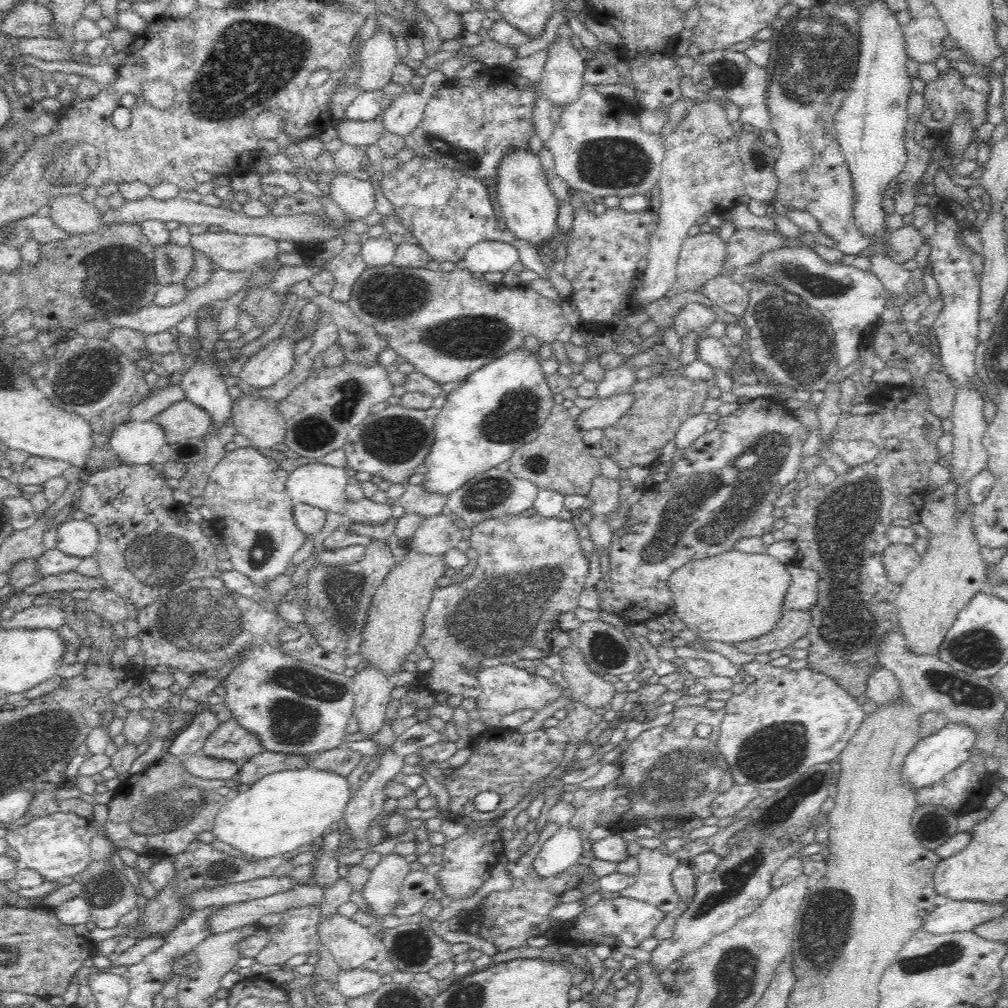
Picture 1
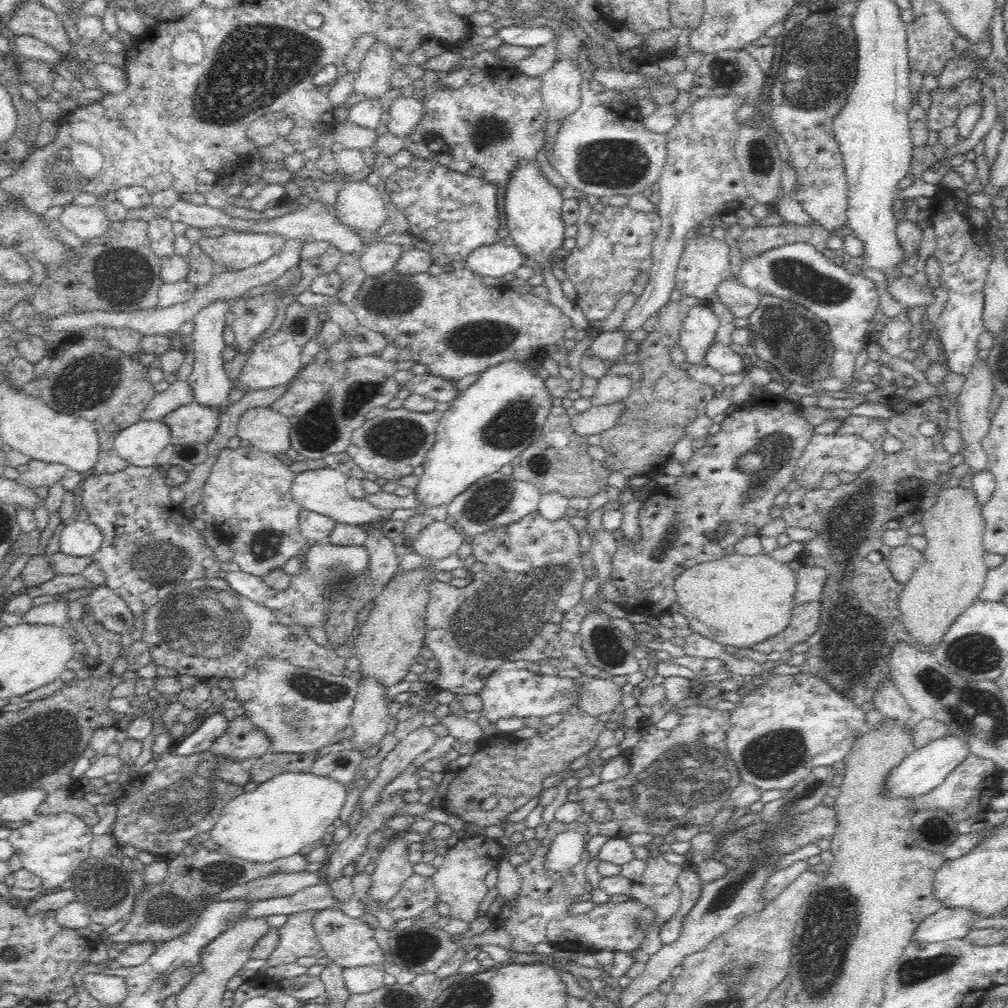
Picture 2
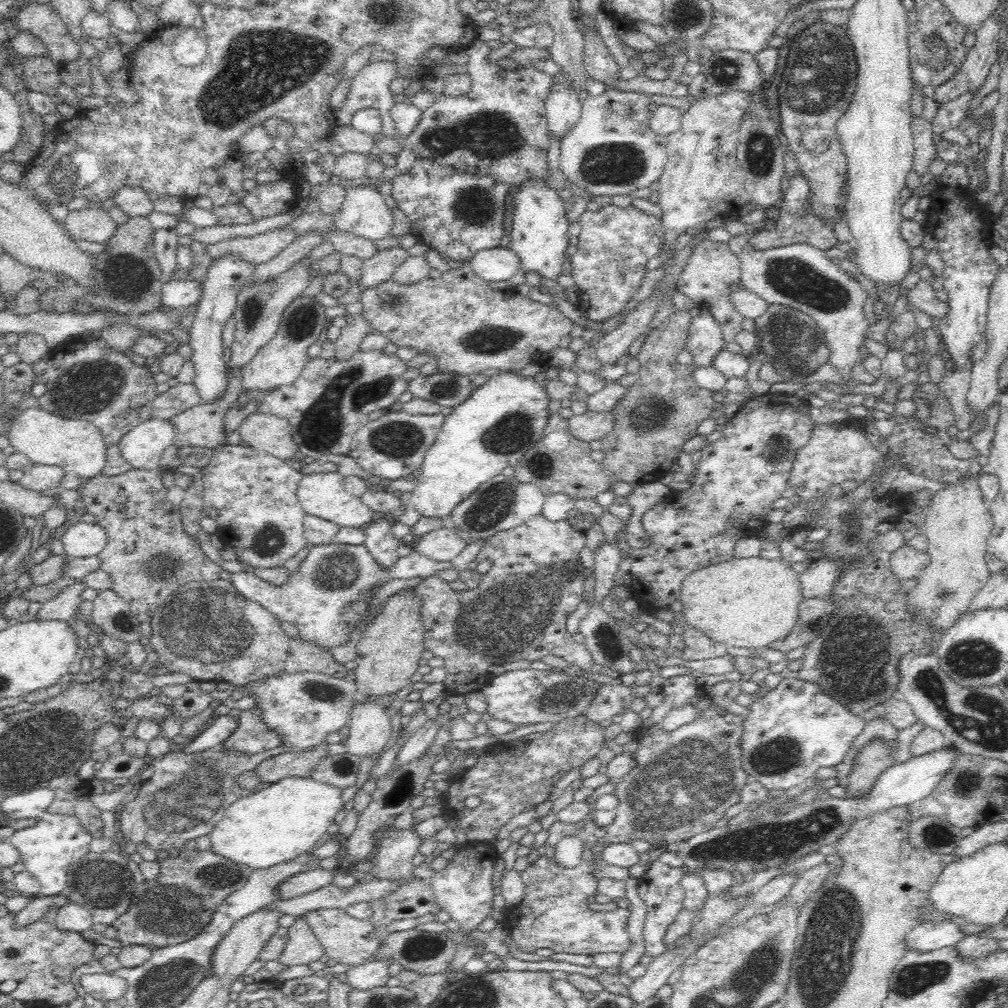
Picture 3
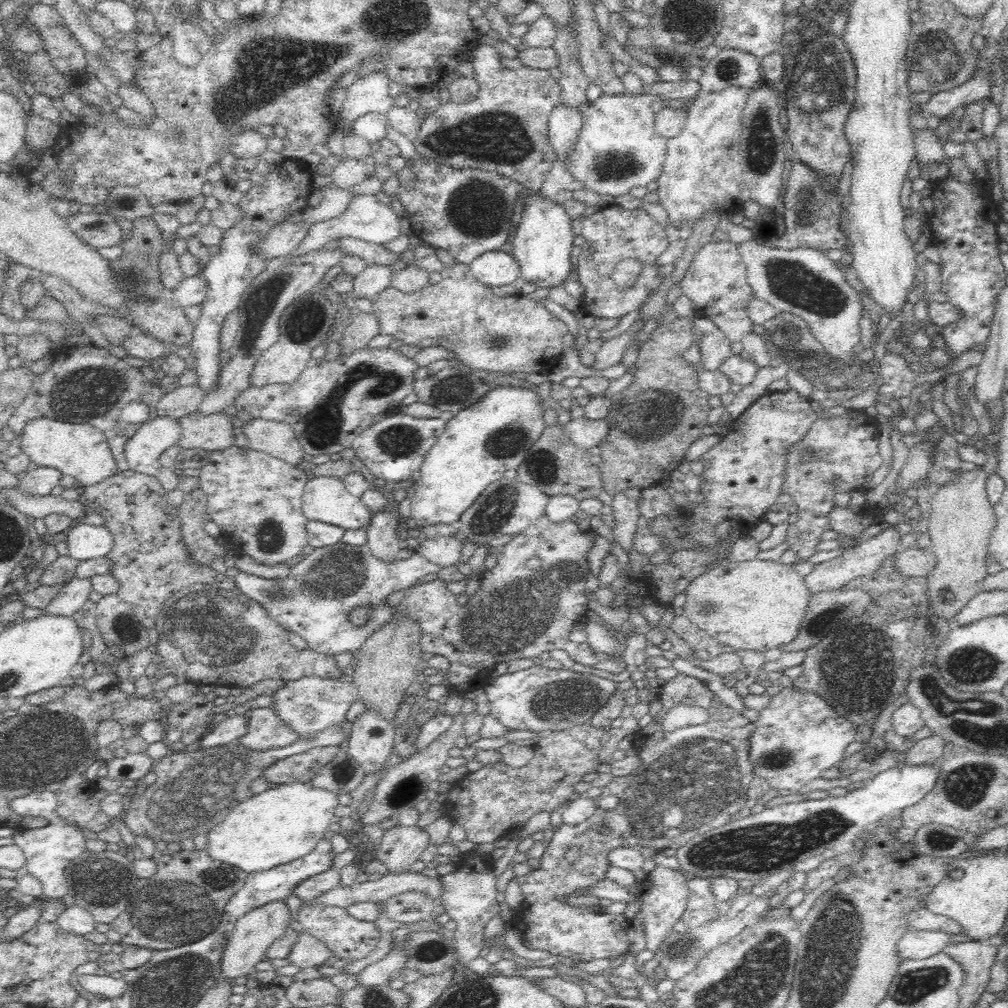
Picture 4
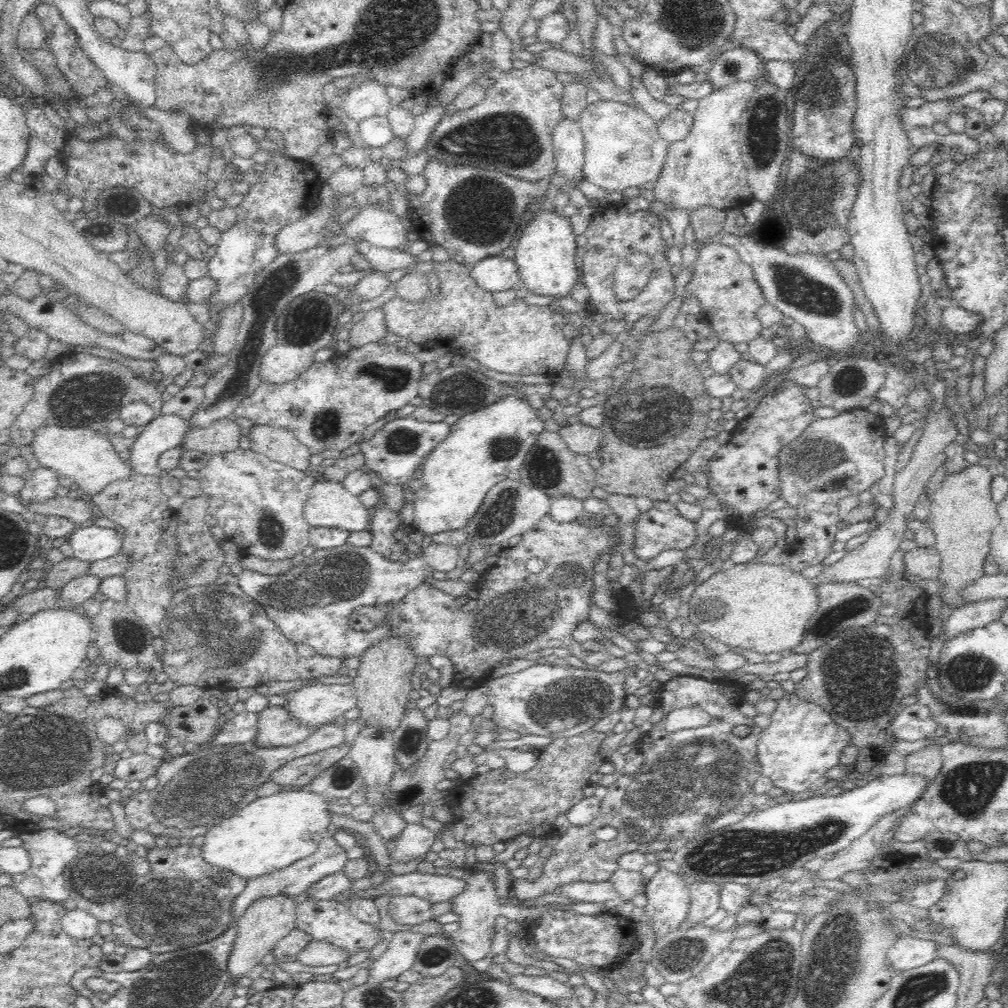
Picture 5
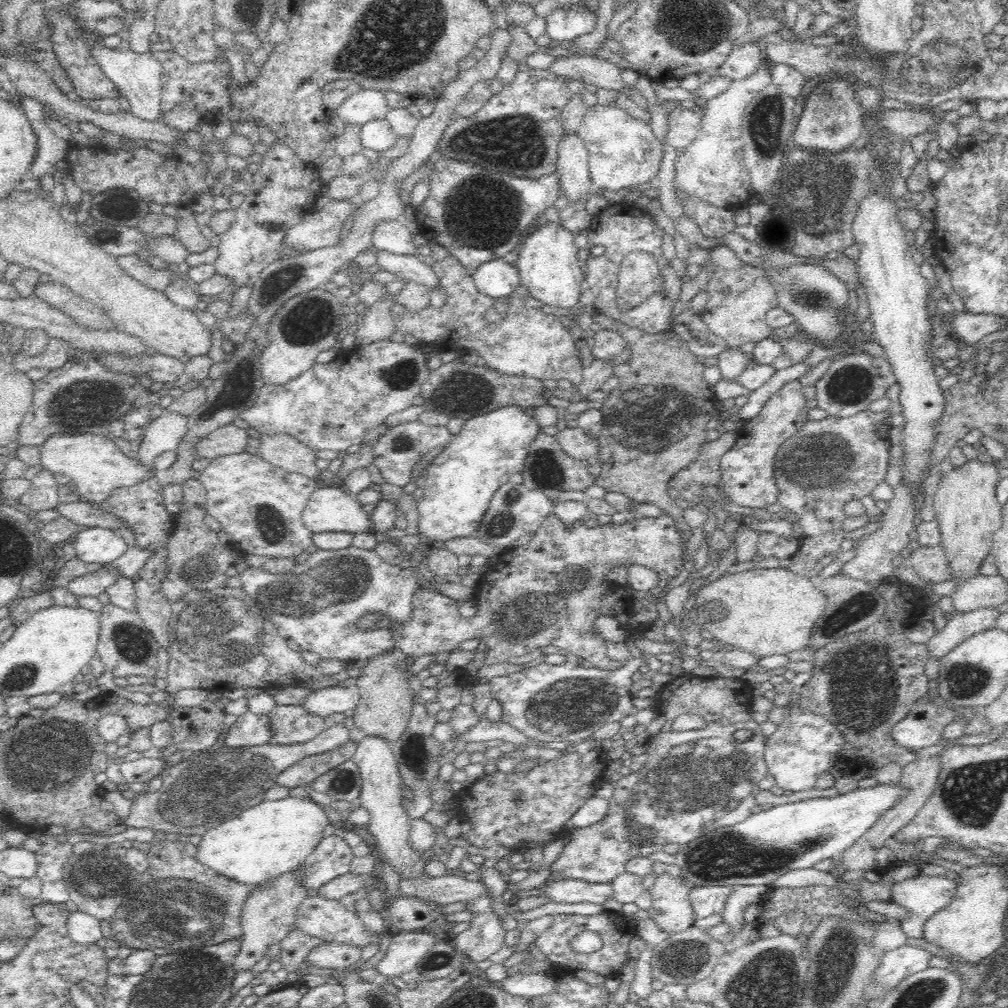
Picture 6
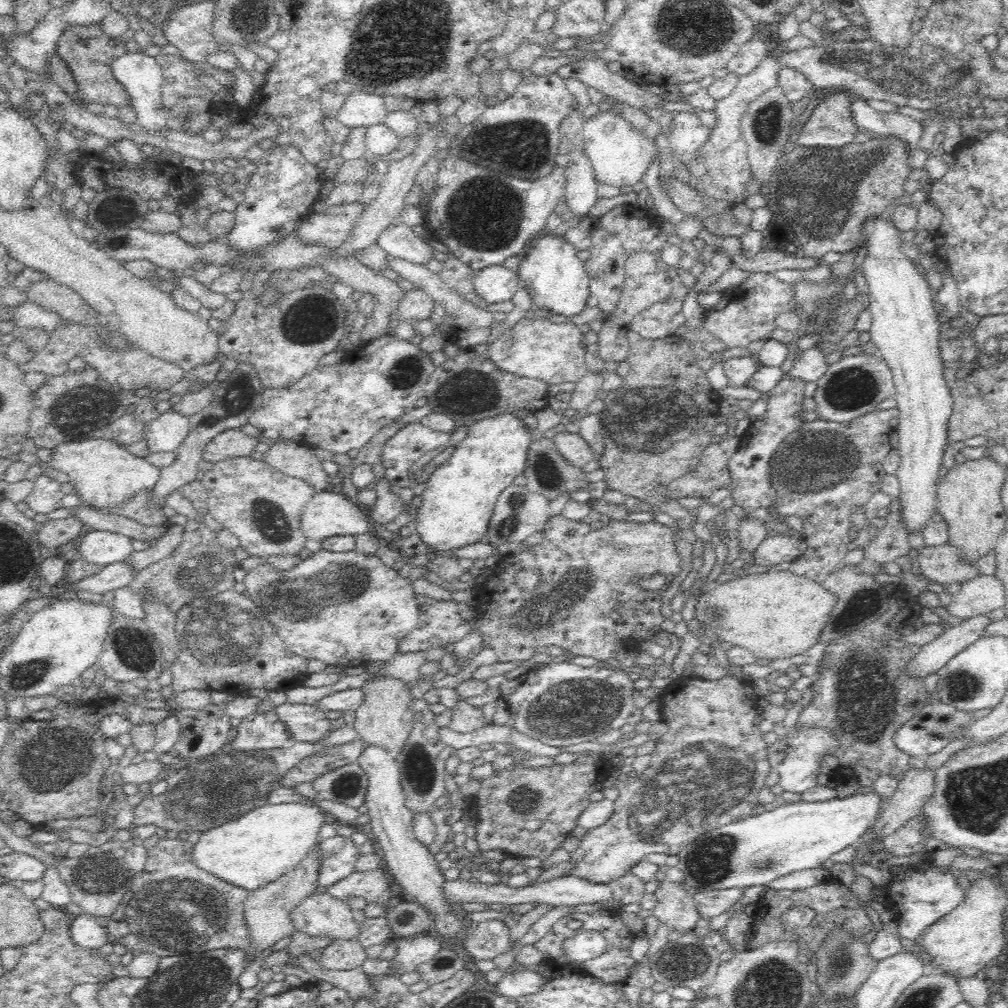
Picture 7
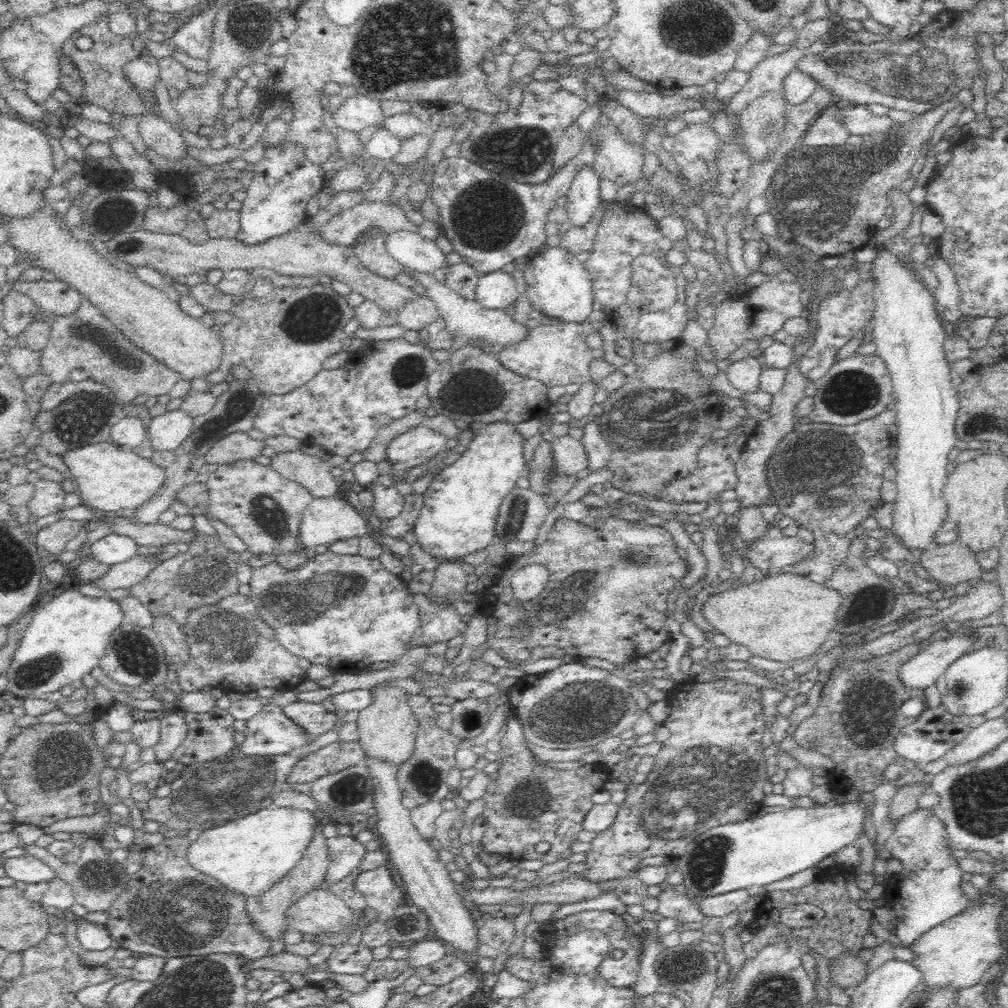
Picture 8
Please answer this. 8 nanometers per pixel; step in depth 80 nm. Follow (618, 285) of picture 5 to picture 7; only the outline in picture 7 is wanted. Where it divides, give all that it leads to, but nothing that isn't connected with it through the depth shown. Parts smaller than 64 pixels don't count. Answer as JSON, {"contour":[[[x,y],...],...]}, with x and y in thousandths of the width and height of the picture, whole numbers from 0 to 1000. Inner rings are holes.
{"contour":[[[633,250],[633,252],[625,254],[620,260],[620,283],[616,290],[614,303],[605,313],[601,313],[593,330],[593,352],[595,355],[600,358],[615,360],[621,358],[625,347],[622,338],[622,329],[625,328],[625,323],[628,322],[633,312],[643,308],[645,304],[665,300],[667,289],[667,279],[658,266],[658,261],[654,260],[651,253],[647,253],[645,250]]]}

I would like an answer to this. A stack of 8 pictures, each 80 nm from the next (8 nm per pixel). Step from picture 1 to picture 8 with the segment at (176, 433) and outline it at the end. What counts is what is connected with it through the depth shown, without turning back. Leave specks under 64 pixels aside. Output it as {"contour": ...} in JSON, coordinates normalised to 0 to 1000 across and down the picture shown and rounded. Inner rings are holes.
{"contour":[[[233,429],[219,435],[206,448],[207,460],[222,462],[238,457],[254,457],[264,444],[262,438],[252,436],[246,430]]]}

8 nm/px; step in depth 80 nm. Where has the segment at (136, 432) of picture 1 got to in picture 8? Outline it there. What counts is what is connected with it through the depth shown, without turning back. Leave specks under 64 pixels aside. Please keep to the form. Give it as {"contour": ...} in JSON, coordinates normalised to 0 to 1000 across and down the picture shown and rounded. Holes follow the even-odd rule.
{"contour":[[[182,407],[165,408],[150,416],[146,437],[155,447],[175,447],[191,428],[191,414]]]}

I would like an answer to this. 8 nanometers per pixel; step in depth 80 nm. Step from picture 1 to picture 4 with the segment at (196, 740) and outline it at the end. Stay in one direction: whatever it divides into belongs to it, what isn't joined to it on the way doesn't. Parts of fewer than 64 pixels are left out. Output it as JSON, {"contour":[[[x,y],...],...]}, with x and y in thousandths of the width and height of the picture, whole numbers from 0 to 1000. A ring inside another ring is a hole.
{"contour":[[[228,708],[225,714],[216,718],[208,728],[198,732],[193,742],[210,742],[236,735],[246,728],[246,708]]]}

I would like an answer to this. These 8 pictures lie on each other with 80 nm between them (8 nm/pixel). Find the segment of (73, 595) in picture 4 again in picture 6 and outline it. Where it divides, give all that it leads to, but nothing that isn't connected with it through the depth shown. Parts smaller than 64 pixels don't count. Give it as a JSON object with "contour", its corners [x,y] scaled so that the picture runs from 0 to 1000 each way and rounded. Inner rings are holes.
{"contour":[[[103,561],[95,563],[91,567],[83,571],[74,573],[66,579],[66,584],[78,591],[99,591],[101,587],[106,587],[107,583],[114,580],[124,571],[114,563],[114,562]]]}

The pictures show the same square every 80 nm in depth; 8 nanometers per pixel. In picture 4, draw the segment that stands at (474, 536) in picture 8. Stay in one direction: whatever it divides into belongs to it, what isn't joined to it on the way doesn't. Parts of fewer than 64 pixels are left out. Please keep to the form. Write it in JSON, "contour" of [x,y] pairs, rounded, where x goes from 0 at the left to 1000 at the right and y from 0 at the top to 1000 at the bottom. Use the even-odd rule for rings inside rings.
{"contour":[[[491,382],[491,384],[481,393],[480,397],[476,397],[474,401],[466,403],[464,407],[452,410],[449,415],[444,418],[439,432],[437,433],[435,438],[427,445],[421,459],[419,459],[419,462],[416,464],[417,474],[415,482],[413,483],[413,486],[411,486],[411,491],[408,492],[409,499],[407,511],[413,518],[414,524],[418,524],[420,522],[449,521],[450,519],[453,519],[459,511],[459,508],[463,507],[476,494],[476,491],[482,486],[482,483],[487,478],[492,478],[493,476],[500,474],[500,469],[503,466],[513,466],[516,463],[516,460],[521,458],[526,443],[534,437],[534,435],[536,435],[536,433],[538,433],[538,430],[540,429],[541,421],[539,418],[539,409],[541,404],[542,403],[536,401],[532,388],[508,383]]]}

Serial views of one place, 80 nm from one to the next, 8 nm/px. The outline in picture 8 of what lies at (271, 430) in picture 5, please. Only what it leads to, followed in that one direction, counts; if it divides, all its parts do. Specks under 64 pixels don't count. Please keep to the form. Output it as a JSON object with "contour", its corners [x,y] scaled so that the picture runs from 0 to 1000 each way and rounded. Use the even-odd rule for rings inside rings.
{"contour":[[[299,446],[278,450],[270,455],[269,463],[284,476],[298,480],[311,495],[338,494],[343,482],[340,477],[329,471],[329,462],[323,454],[306,452]]]}

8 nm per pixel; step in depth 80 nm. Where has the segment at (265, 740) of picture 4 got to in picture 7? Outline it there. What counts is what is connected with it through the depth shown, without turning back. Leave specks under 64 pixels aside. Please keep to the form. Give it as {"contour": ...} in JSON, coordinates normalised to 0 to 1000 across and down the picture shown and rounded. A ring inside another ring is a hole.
{"contour":[[[284,697],[273,702],[292,734],[309,737],[329,725],[332,717],[313,699]]]}

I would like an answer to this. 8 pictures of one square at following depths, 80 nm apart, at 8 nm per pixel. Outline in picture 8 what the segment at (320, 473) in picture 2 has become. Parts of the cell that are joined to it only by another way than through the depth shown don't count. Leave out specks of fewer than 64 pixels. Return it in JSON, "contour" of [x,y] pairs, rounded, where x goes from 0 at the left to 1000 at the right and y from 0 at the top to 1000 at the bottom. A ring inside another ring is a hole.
{"contour":[[[320,494],[310,495],[310,498],[302,507],[298,526],[296,530],[296,542],[300,545],[313,546],[315,542],[327,542],[333,537],[345,536],[348,534],[358,535],[365,530],[366,518],[362,515],[361,509],[355,508],[346,501],[344,495],[338,494]]]}

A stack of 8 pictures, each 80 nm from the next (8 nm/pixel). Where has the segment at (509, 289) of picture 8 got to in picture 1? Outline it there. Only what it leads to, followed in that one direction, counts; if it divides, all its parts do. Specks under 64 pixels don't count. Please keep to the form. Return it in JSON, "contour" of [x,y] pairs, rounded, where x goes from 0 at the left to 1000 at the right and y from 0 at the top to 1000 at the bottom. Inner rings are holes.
{"contour":[[[478,240],[468,244],[459,256],[461,267],[474,272],[500,270],[516,259],[516,253],[510,244],[498,240]]]}

